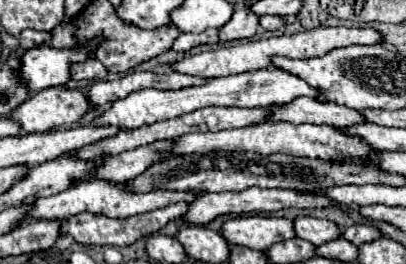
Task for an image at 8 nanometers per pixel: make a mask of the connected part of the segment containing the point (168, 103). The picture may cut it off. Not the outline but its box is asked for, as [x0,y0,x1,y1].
[95,67,321,129]

